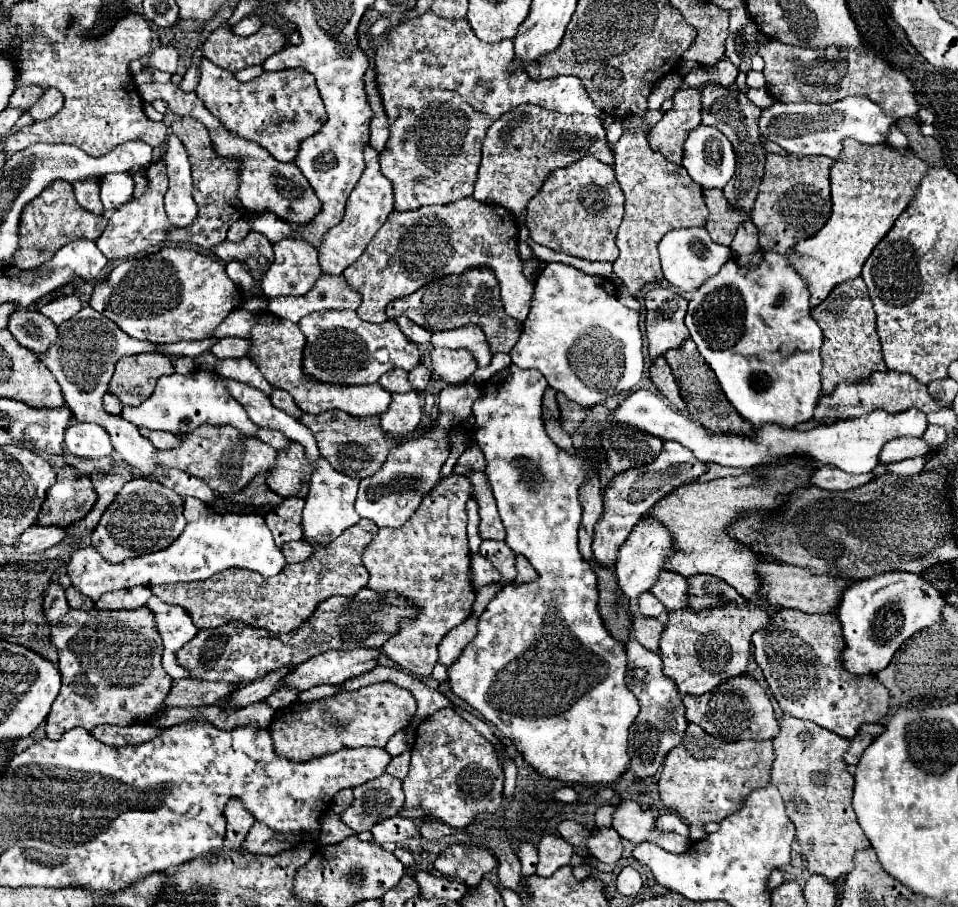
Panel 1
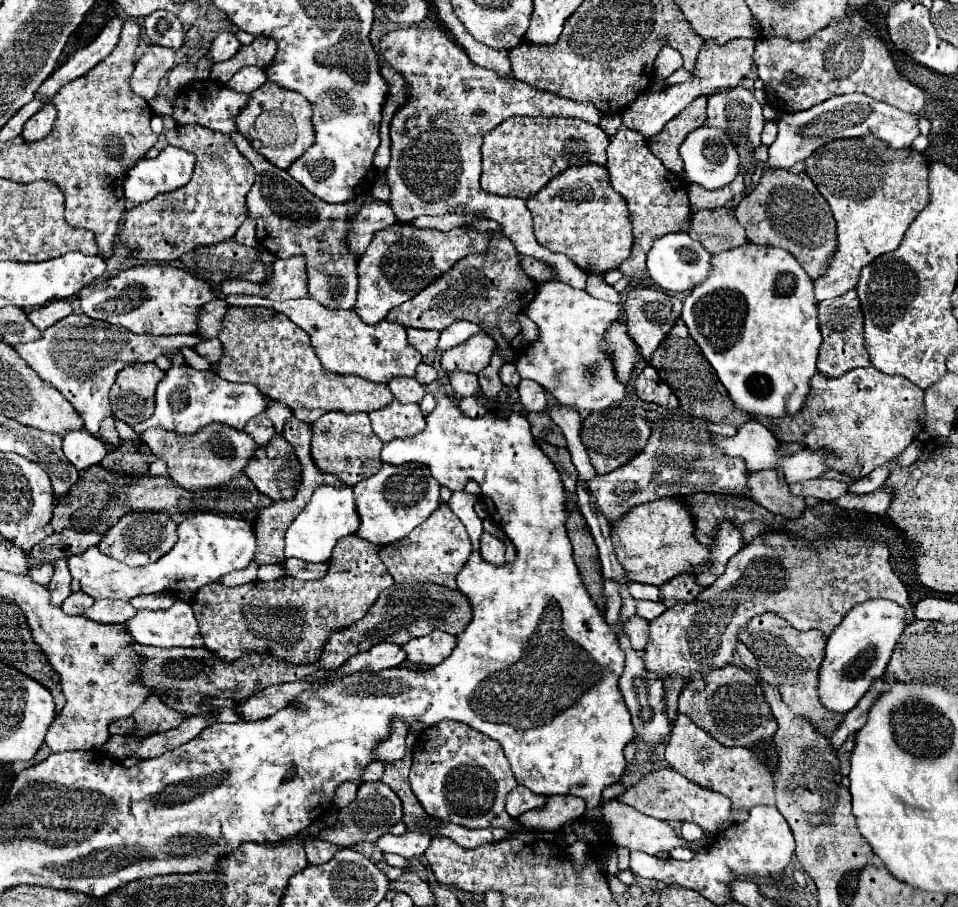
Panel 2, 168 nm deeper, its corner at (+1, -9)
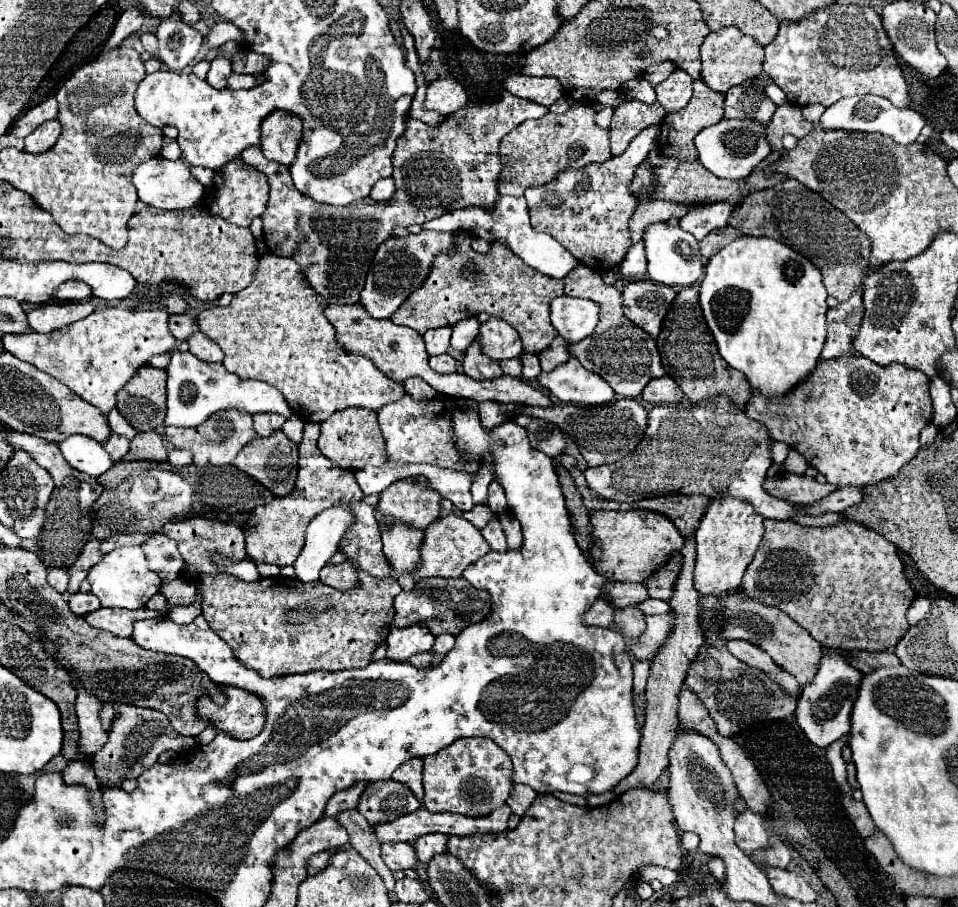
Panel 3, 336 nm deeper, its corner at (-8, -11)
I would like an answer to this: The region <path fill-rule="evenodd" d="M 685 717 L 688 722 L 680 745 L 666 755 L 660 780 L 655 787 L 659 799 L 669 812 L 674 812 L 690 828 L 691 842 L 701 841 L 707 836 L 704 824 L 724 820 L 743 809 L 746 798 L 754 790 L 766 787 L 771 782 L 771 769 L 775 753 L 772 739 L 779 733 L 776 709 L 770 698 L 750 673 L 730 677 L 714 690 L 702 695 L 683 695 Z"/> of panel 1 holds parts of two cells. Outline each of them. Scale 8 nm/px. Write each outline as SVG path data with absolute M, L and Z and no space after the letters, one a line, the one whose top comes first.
M748 672L730 677L708 693L683 695L682 702L687 722L700 725L709 735L724 741L772 740L779 733L776 709L764 687Z
M688 722L680 745L673 747L666 755L660 780L655 787L659 799L669 812L674 812L690 828L691 842L701 841L707 836L704 824L724 820L743 809L746 798L754 790L766 787L771 782L771 769L775 753L771 740L762 741L724 741L706 733L700 725Z

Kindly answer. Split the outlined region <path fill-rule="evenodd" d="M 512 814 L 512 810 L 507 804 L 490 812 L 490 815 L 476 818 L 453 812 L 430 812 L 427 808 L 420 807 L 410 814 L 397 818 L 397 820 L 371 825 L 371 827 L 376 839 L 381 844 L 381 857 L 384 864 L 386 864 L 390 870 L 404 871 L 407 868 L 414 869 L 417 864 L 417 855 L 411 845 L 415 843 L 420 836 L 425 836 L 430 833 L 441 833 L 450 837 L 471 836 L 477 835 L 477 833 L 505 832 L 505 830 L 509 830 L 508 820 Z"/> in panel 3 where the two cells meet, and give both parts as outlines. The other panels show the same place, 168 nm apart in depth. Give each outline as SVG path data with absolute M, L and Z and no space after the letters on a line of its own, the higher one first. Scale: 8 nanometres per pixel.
M504 804L504 806L490 812L490 815L479 816L476 818L453 812L430 812L427 808L420 807L418 810L410 814L397 818L397 820L371 825L371 827L376 839L381 845L384 843L399 842L405 842L412 845L418 838L420 838L420 836L425 836L430 833L441 833L450 837L471 836L477 835L477 833L505 832L505 830L509 830L508 820L512 814L512 810L507 804Z
M405 842L382 844L381 857L384 864L393 871L414 869L417 864L415 849Z

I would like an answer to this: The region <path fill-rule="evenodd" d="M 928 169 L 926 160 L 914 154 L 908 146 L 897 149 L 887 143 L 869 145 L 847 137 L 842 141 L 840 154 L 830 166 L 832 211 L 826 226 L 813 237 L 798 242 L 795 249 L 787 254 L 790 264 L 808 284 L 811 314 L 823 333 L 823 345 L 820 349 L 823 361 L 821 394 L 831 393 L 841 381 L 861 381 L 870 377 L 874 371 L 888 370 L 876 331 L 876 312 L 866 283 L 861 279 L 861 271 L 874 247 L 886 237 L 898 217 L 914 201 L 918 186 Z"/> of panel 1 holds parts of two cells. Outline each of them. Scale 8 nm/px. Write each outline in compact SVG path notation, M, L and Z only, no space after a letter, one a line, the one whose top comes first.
M847 137L830 166L832 211L818 234L802 240L787 254L790 264L806 280L811 308L821 304L843 282L861 276L866 259L906 207L914 201L918 186L929 166L907 146L893 148L887 143L869 145Z
M861 276L834 288L827 299L811 308L811 314L823 333L823 345L820 349L823 361L821 394L831 393L841 381L861 381L870 377L874 371L888 370L876 331L876 312Z

